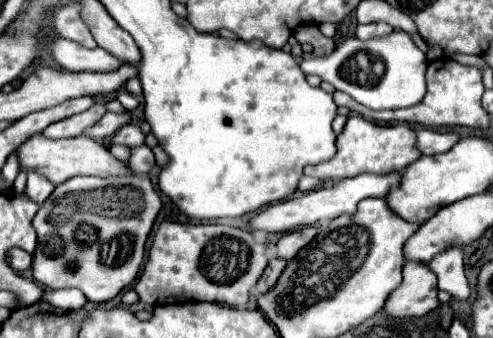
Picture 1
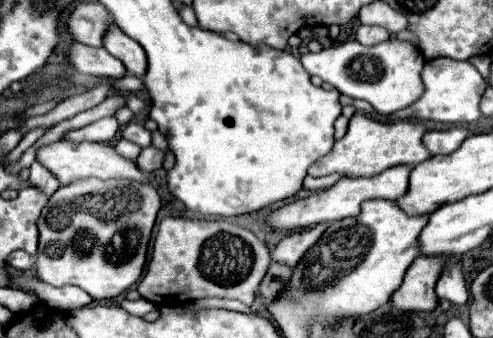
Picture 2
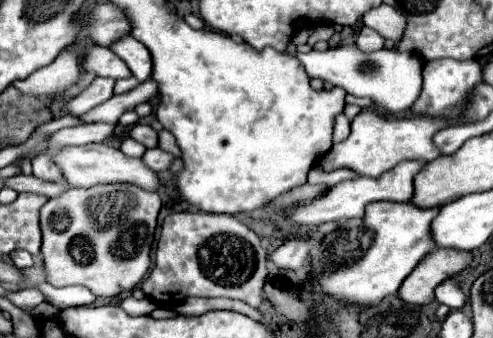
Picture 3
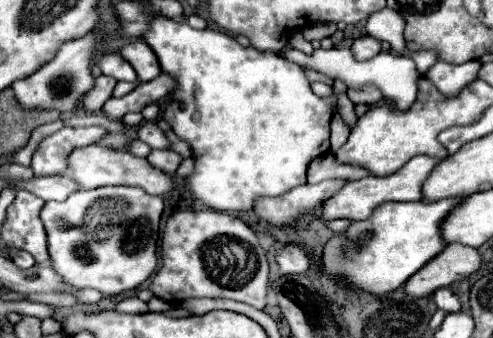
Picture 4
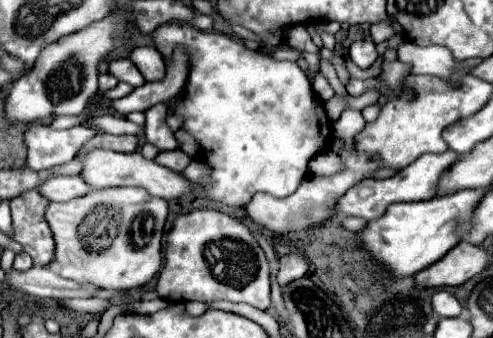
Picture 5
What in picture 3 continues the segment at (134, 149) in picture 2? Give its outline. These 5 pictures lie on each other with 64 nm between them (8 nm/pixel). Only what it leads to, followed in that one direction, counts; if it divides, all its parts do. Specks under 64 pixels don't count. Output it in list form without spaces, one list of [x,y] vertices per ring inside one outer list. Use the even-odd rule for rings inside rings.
[[[124,138],[122,144],[120,144],[120,150],[122,150],[126,156],[140,158],[140,156],[146,152],[146,146],[142,146],[140,142],[136,142],[136,140],[132,140],[132,138]]]

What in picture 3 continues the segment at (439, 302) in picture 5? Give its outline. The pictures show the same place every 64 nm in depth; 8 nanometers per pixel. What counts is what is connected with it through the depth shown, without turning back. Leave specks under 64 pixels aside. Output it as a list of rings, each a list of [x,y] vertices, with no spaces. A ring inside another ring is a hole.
[[[456,276],[446,278],[446,280],[436,288],[436,300],[438,300],[440,304],[450,306],[452,310],[458,310],[458,308],[462,308],[462,306],[466,304],[466,296],[464,296],[464,292],[462,292],[460,282],[456,280]]]

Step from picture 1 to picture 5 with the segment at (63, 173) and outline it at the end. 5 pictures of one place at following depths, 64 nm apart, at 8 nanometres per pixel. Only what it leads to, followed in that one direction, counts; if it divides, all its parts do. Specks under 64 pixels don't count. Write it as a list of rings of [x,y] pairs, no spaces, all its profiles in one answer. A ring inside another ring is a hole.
[[[90,150],[82,156],[82,172],[80,172],[82,180],[90,186],[90,188],[110,188],[110,186],[138,186],[144,188],[150,196],[158,196],[164,200],[172,200],[172,198],[180,198],[182,194],[190,192],[190,182],[182,176],[176,174],[160,164],[156,164],[154,160],[146,160],[140,152],[132,152],[132,154],[120,154],[120,152],[112,152],[112,150]]]

